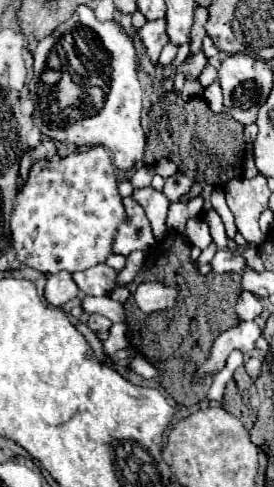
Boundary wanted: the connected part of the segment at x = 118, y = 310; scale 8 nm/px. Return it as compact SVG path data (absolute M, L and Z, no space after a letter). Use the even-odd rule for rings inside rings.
M85 296L82 300L84 313L100 313L108 317L113 323L120 323L125 320L124 307L108 296Z

